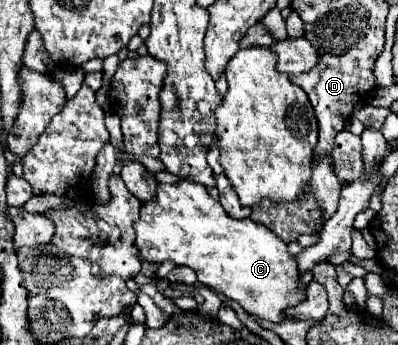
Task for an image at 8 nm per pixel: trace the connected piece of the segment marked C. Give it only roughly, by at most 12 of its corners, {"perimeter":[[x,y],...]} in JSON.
{"perimeter":[[192,180],[134,222],[144,260],[190,266],[282,322],[304,296],[286,244]]}

